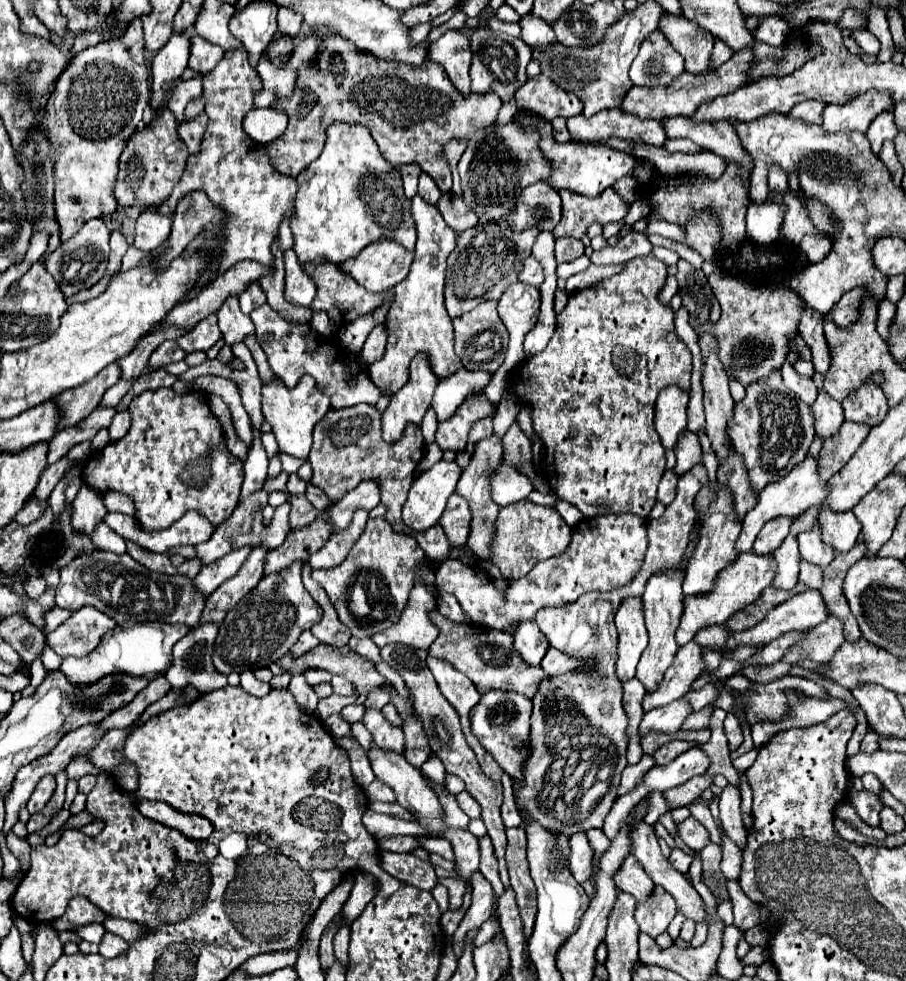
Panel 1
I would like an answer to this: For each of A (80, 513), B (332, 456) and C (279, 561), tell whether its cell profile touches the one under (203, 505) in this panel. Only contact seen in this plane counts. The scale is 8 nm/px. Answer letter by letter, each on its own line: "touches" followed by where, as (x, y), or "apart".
A: touches (92, 488)
B: apart
C: apart

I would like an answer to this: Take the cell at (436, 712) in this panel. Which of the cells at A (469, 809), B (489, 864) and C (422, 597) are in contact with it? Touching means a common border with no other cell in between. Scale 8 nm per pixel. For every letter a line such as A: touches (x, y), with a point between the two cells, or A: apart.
A: touches (474, 800)
B: touches (492, 846)
C: touches (404, 644)

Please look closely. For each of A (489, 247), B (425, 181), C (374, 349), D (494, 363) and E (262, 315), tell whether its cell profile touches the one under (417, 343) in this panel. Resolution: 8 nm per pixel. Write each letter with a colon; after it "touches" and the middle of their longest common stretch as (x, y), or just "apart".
A: touches (445, 278)
B: touches (425, 200)
C: touches (385, 346)
D: touches (453, 344)
E: touches (375, 382)

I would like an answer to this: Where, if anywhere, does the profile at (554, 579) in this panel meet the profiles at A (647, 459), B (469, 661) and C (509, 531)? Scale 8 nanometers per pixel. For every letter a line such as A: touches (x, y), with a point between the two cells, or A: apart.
A: touches (617, 513)
B: touches (488, 628)
C: touches (544, 559)

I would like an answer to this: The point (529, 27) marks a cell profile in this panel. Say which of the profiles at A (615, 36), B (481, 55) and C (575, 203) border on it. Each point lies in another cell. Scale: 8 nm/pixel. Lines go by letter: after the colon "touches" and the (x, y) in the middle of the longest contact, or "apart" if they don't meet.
A: touches (545, 47)
B: touches (526, 43)
C: apart

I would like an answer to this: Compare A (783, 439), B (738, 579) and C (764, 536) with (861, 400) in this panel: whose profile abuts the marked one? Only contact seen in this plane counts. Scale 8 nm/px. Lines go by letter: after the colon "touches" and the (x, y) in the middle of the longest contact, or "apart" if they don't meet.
A: apart
B: apart
C: apart

